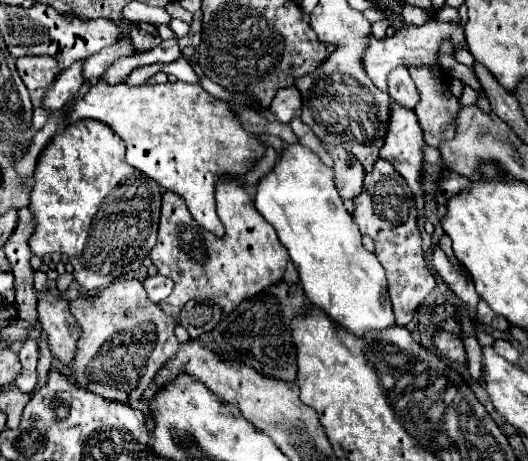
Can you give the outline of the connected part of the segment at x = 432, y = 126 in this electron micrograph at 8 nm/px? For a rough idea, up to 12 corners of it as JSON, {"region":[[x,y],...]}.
{"region":[[410,68],[426,144],[454,136],[460,110],[438,68]]}

